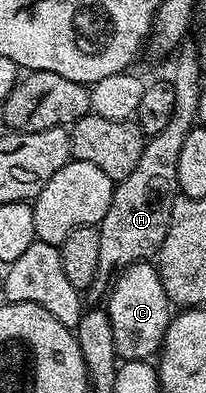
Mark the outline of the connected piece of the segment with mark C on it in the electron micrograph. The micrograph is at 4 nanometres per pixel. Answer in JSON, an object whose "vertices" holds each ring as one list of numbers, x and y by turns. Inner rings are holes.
{"vertices":[[146,260,127,267,112,283,107,294,108,300,107,313,115,336,118,359,126,362,152,359,160,351,171,317,171,303,165,294,156,265]]}

